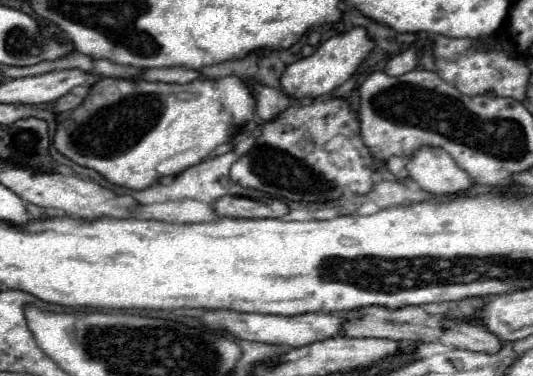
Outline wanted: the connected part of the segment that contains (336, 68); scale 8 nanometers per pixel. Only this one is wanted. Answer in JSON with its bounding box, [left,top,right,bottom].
[282,27,374,99]

